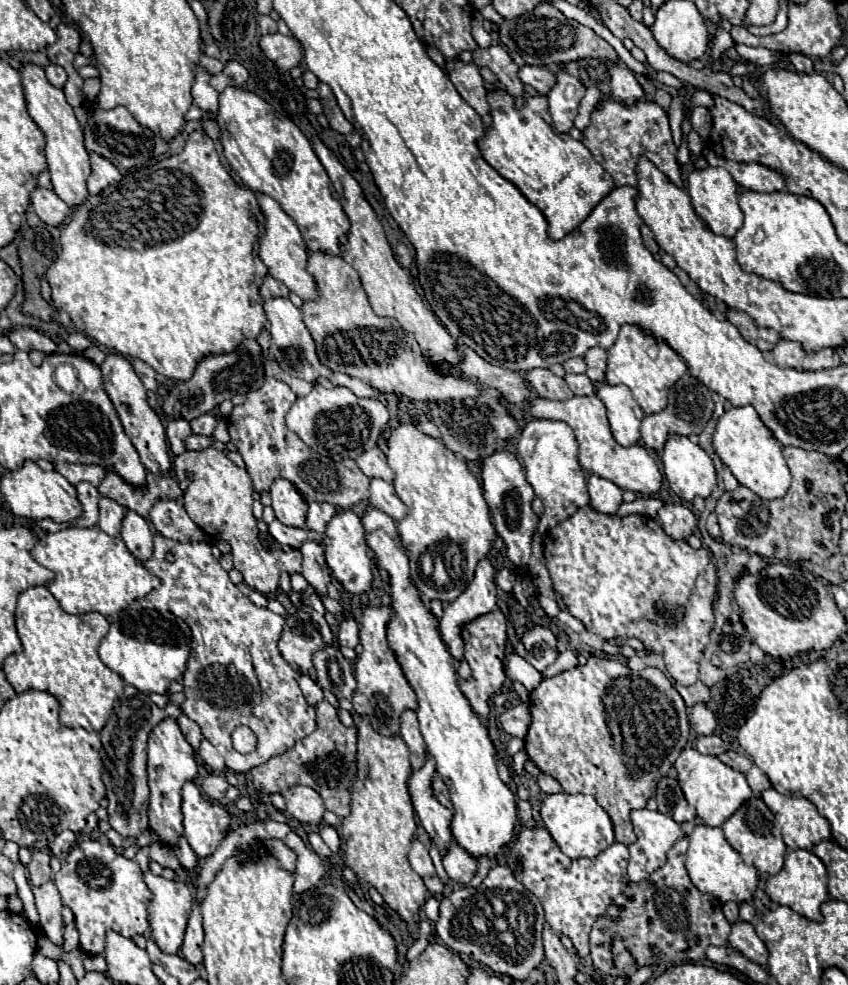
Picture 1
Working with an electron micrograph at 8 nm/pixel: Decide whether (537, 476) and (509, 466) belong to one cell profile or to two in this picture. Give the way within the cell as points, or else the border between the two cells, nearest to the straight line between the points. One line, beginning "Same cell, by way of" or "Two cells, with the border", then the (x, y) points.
Two cells, with the border (521, 462), (526, 473), (526, 478), (528, 479), (528, 482), (532, 484), (532, 488), (534, 488), (534, 492), (536, 492), (537, 497)

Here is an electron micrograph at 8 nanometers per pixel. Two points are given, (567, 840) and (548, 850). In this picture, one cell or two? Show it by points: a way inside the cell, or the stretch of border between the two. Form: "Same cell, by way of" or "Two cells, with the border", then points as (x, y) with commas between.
Two cells, with the border (541, 820), (552, 835), (552, 838), (556, 841), (556, 844), (560, 847), (560, 850), (570, 858), (593, 858), (606, 850), (606, 848)

